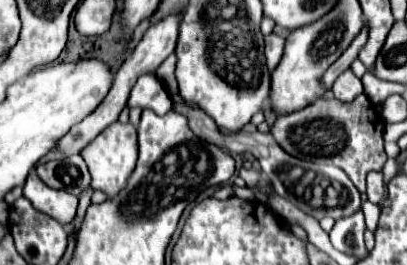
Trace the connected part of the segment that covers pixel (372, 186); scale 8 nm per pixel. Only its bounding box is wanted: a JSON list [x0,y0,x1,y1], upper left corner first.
[366,172,384,204]

